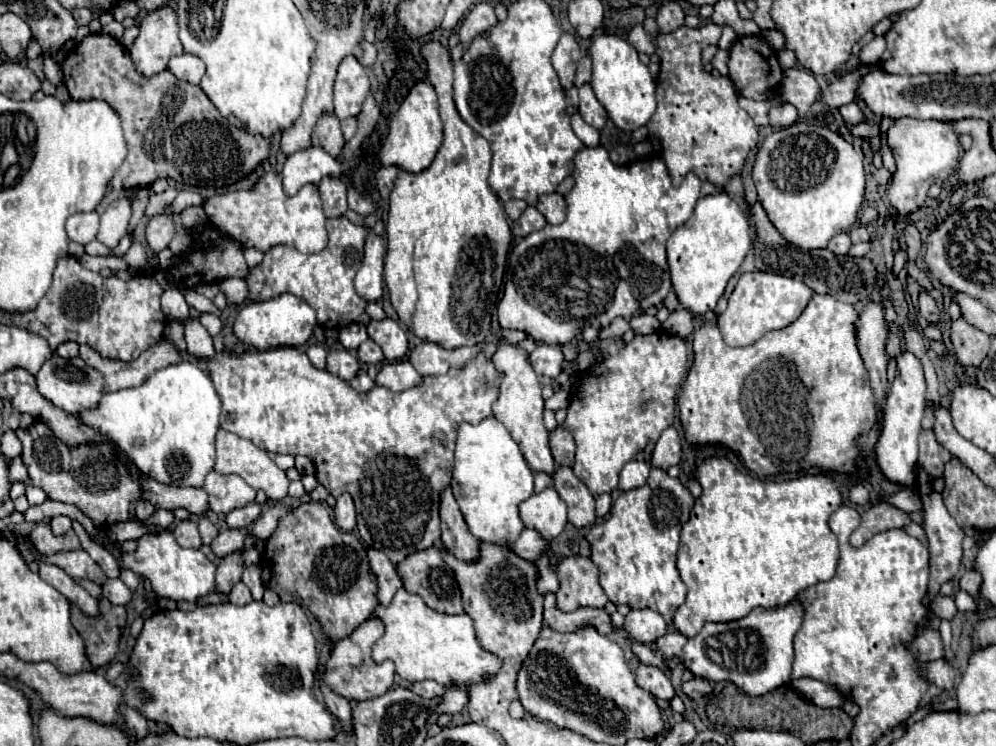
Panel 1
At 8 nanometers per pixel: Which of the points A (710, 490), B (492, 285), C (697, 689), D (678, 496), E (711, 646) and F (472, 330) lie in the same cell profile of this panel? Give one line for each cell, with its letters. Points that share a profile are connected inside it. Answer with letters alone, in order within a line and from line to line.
A
B F
C
D
E

